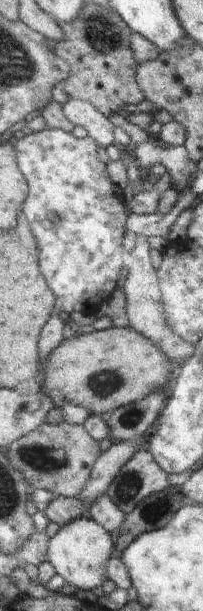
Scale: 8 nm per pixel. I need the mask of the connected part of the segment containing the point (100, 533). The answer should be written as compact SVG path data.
M77 518L65 526L51 538L48 538L48 561L67 584L91 590L99 588L107 580L107 562L113 554L113 542L109 532L92 518Z

